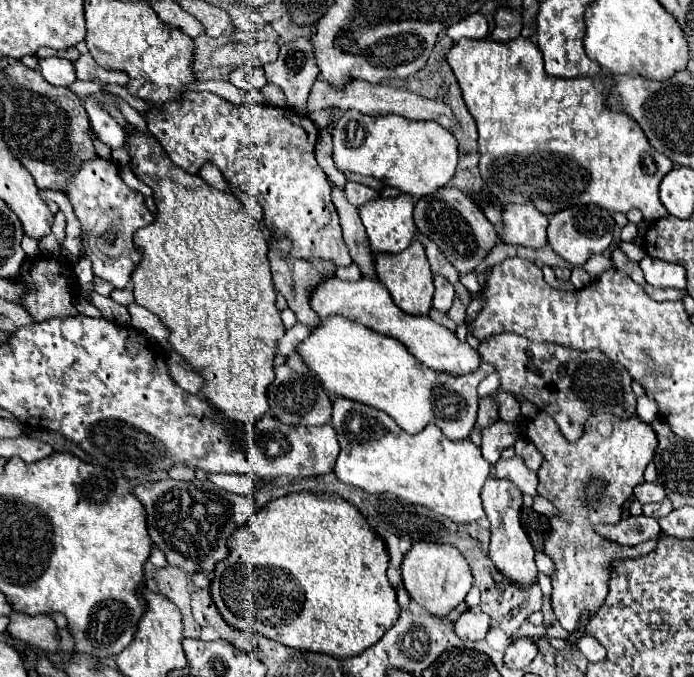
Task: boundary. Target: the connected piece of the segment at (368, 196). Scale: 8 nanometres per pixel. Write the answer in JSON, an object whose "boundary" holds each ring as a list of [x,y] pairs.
{"boundary":[[[347,180],[347,184],[345,184],[345,194],[347,194],[347,200],[349,200],[353,206],[361,206],[361,204],[367,204],[369,200],[379,198],[379,192],[371,190],[371,188],[365,186],[365,184],[351,182],[351,180]]]}

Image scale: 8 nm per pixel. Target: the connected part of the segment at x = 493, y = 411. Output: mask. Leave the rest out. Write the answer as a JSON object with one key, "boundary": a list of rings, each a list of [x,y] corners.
{"boundary":[[[487,396],[483,400],[479,400],[479,412],[477,412],[477,422],[475,422],[475,428],[483,430],[487,426],[491,426],[493,422],[497,422],[499,414],[497,414],[497,406],[495,402]]]}

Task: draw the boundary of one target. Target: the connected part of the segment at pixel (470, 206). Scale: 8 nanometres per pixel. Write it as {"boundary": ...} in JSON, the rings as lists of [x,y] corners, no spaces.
{"boundary":[[[449,186],[419,198],[415,206],[415,224],[419,232],[429,236],[441,248],[445,258],[455,266],[459,274],[473,272],[485,260],[489,250],[499,242],[493,224],[489,224],[483,210],[471,200],[471,196]]]}

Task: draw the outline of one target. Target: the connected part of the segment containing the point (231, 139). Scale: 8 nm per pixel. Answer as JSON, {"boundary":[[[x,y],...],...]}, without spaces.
{"boundary":[[[189,92],[181,102],[169,102],[157,114],[153,108],[147,114],[149,132],[157,136],[163,144],[165,152],[171,160],[191,172],[197,174],[205,162],[213,162],[225,174],[225,178],[253,196],[265,214],[265,224],[277,238],[289,238],[293,242],[291,256],[295,258],[327,258],[333,260],[337,266],[349,266],[353,260],[341,236],[339,216],[331,202],[331,186],[315,160],[315,142],[319,138],[317,128],[307,116],[297,114],[291,108],[277,108],[277,106],[233,106],[211,92]]]}

